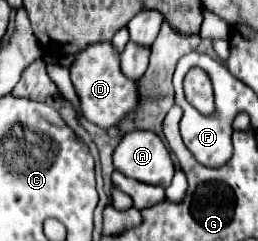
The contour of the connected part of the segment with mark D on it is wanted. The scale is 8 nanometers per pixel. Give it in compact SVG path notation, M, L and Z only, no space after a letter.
M98 42L76 54L76 62L70 68L70 78L74 84L74 90L80 98L80 112L86 120L110 128L116 126L118 120L128 116L138 102L138 86L134 80L128 80L120 72L120 56L112 48L110 42Z

